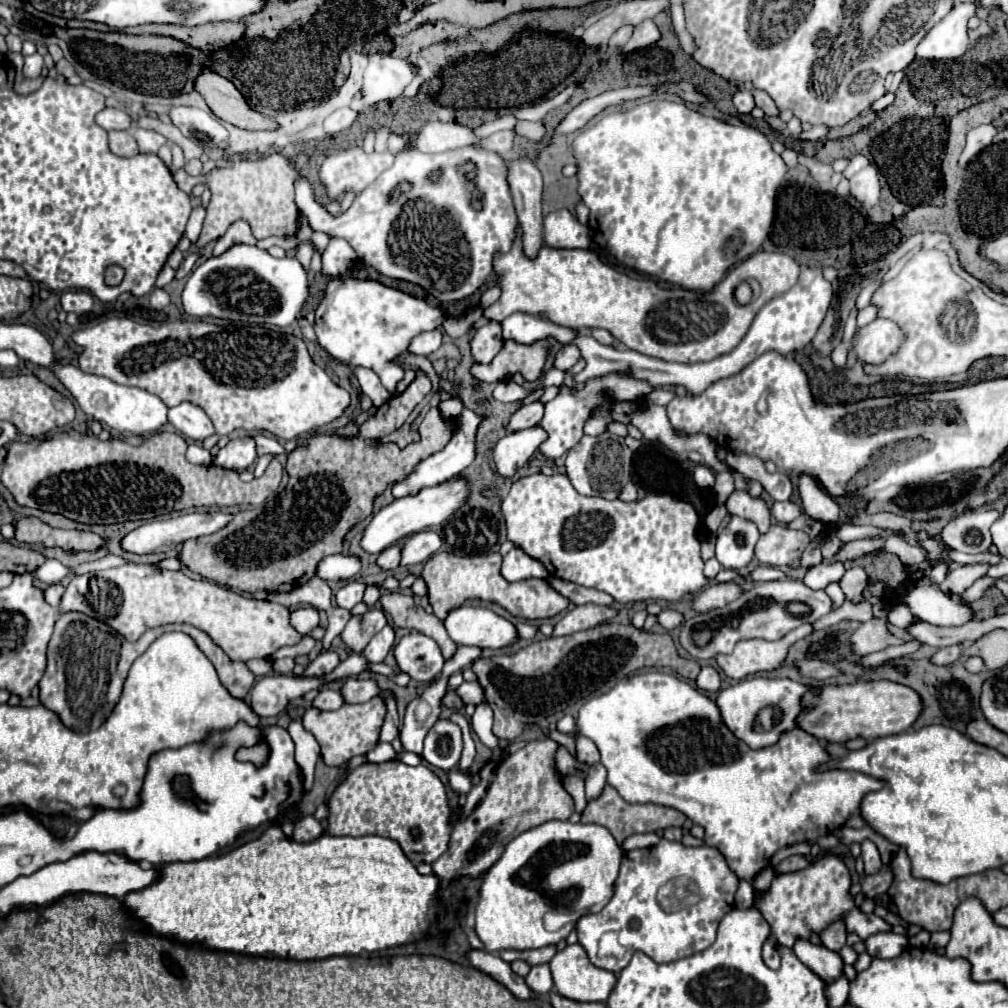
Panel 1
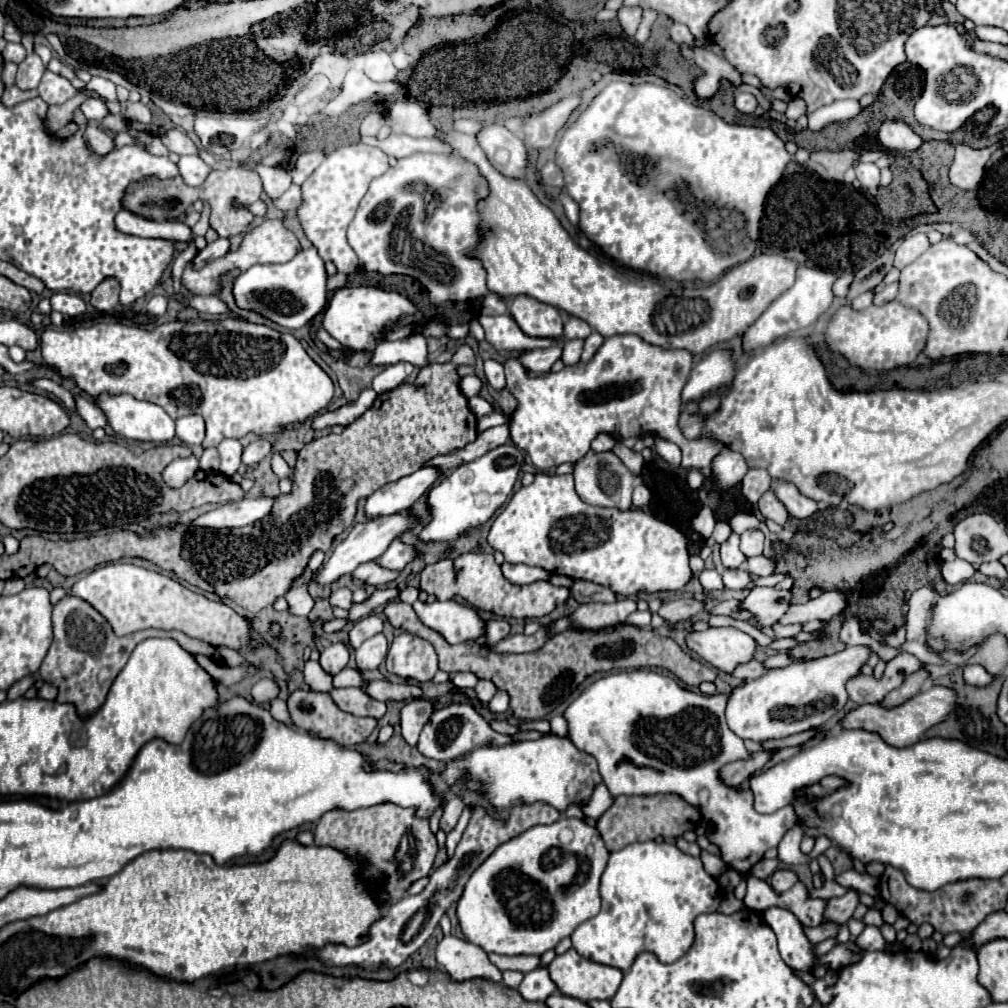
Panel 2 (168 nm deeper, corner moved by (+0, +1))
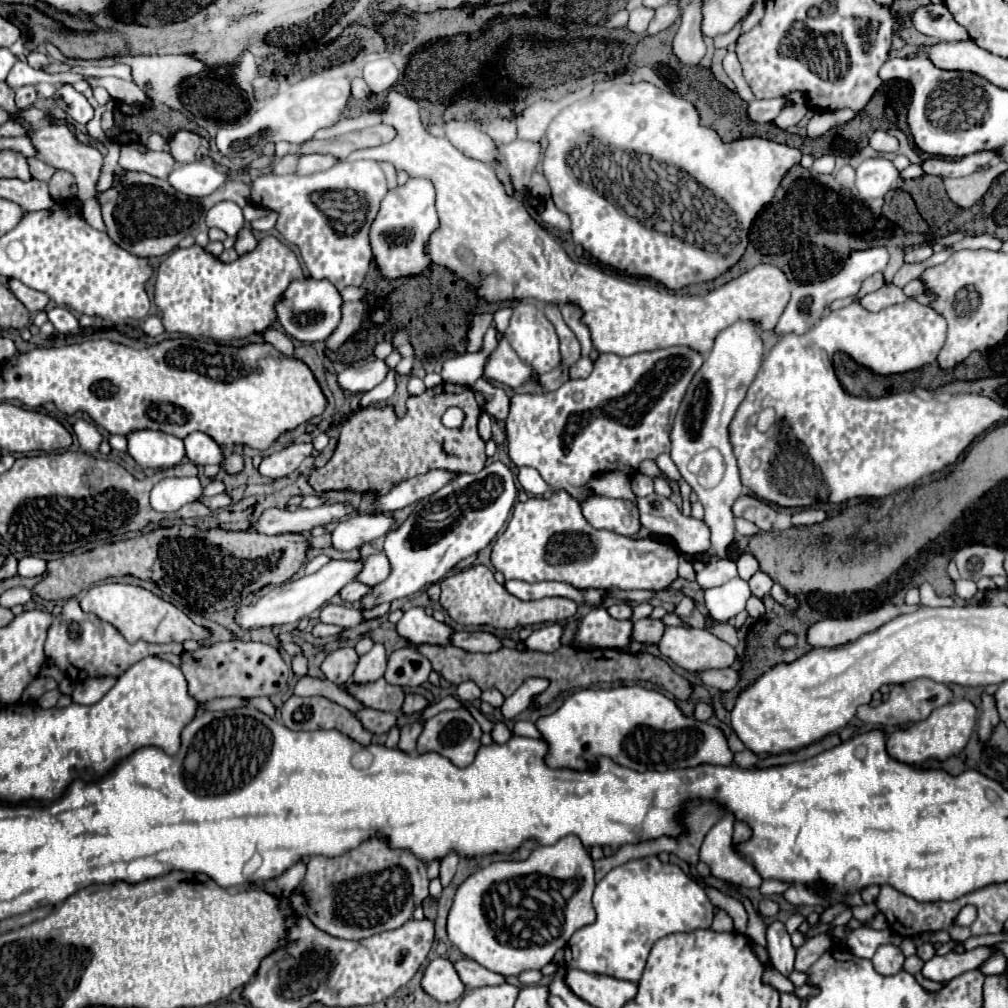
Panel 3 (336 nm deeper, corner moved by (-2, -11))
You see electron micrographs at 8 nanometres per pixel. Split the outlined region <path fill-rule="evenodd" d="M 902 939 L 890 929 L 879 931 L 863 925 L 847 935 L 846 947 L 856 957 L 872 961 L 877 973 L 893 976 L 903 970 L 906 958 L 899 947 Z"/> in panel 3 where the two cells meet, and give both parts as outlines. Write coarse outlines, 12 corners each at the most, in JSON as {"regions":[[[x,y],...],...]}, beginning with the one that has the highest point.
{"regions":[[[859,927],[847,935],[846,947],[862,959],[881,945],[899,946],[898,933]],[[881,945],[870,961],[877,973],[893,976],[903,970],[899,946]]]}

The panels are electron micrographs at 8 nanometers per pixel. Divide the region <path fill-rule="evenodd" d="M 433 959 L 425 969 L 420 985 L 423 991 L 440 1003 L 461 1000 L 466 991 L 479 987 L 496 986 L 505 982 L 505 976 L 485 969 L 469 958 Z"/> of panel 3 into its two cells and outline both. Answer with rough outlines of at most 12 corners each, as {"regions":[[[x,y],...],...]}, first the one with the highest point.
{"regions":[[[469,958],[453,959],[466,991],[496,986],[505,976]],[[451,957],[433,959],[420,985],[440,1003],[466,994]]]}

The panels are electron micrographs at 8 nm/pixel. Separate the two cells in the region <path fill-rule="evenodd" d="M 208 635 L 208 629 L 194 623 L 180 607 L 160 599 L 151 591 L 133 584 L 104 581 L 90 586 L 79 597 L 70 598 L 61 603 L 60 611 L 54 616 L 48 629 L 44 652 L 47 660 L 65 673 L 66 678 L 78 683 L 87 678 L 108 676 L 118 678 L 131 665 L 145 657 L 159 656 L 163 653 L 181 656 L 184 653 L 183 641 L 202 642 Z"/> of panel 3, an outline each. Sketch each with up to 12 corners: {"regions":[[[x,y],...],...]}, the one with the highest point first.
{"regions":[[[94,584],[83,611],[129,643],[205,641],[208,629],[133,584]],[[61,603],[47,660],[78,683],[118,678],[145,657],[182,643],[129,643],[114,625]]]}

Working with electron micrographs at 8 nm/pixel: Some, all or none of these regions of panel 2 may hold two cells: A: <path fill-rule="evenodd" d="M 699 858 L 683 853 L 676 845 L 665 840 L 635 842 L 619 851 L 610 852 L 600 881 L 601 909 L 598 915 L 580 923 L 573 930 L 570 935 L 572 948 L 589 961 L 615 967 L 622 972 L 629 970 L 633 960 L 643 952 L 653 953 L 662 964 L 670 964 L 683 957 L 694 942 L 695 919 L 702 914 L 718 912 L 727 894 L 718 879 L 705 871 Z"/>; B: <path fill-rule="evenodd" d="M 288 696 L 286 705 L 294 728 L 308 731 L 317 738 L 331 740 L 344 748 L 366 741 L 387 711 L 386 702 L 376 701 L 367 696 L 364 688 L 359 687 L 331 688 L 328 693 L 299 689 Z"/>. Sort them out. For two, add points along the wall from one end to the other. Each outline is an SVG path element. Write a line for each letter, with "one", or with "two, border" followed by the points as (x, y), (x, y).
A: one
B: two, border (328, 693), (333, 702), (342, 710), (355, 715), (372, 716), (377, 720)

